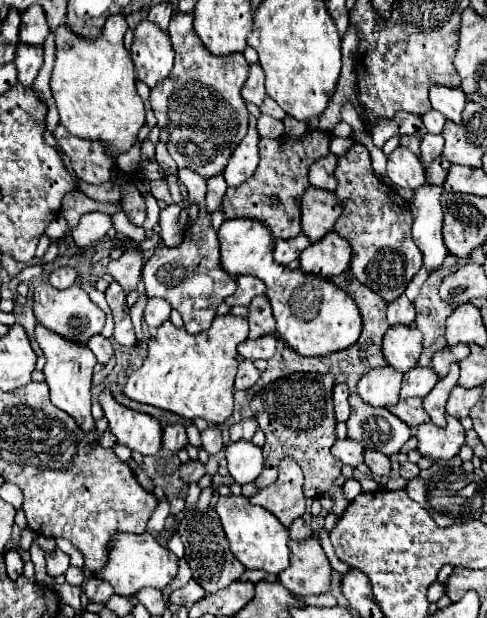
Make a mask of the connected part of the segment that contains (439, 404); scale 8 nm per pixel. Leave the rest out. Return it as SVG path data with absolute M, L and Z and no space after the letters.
M452 363L450 373L436 383L436 387L424 397L424 411L430 415L432 423L446 427L446 401L452 387L458 383L458 363Z

